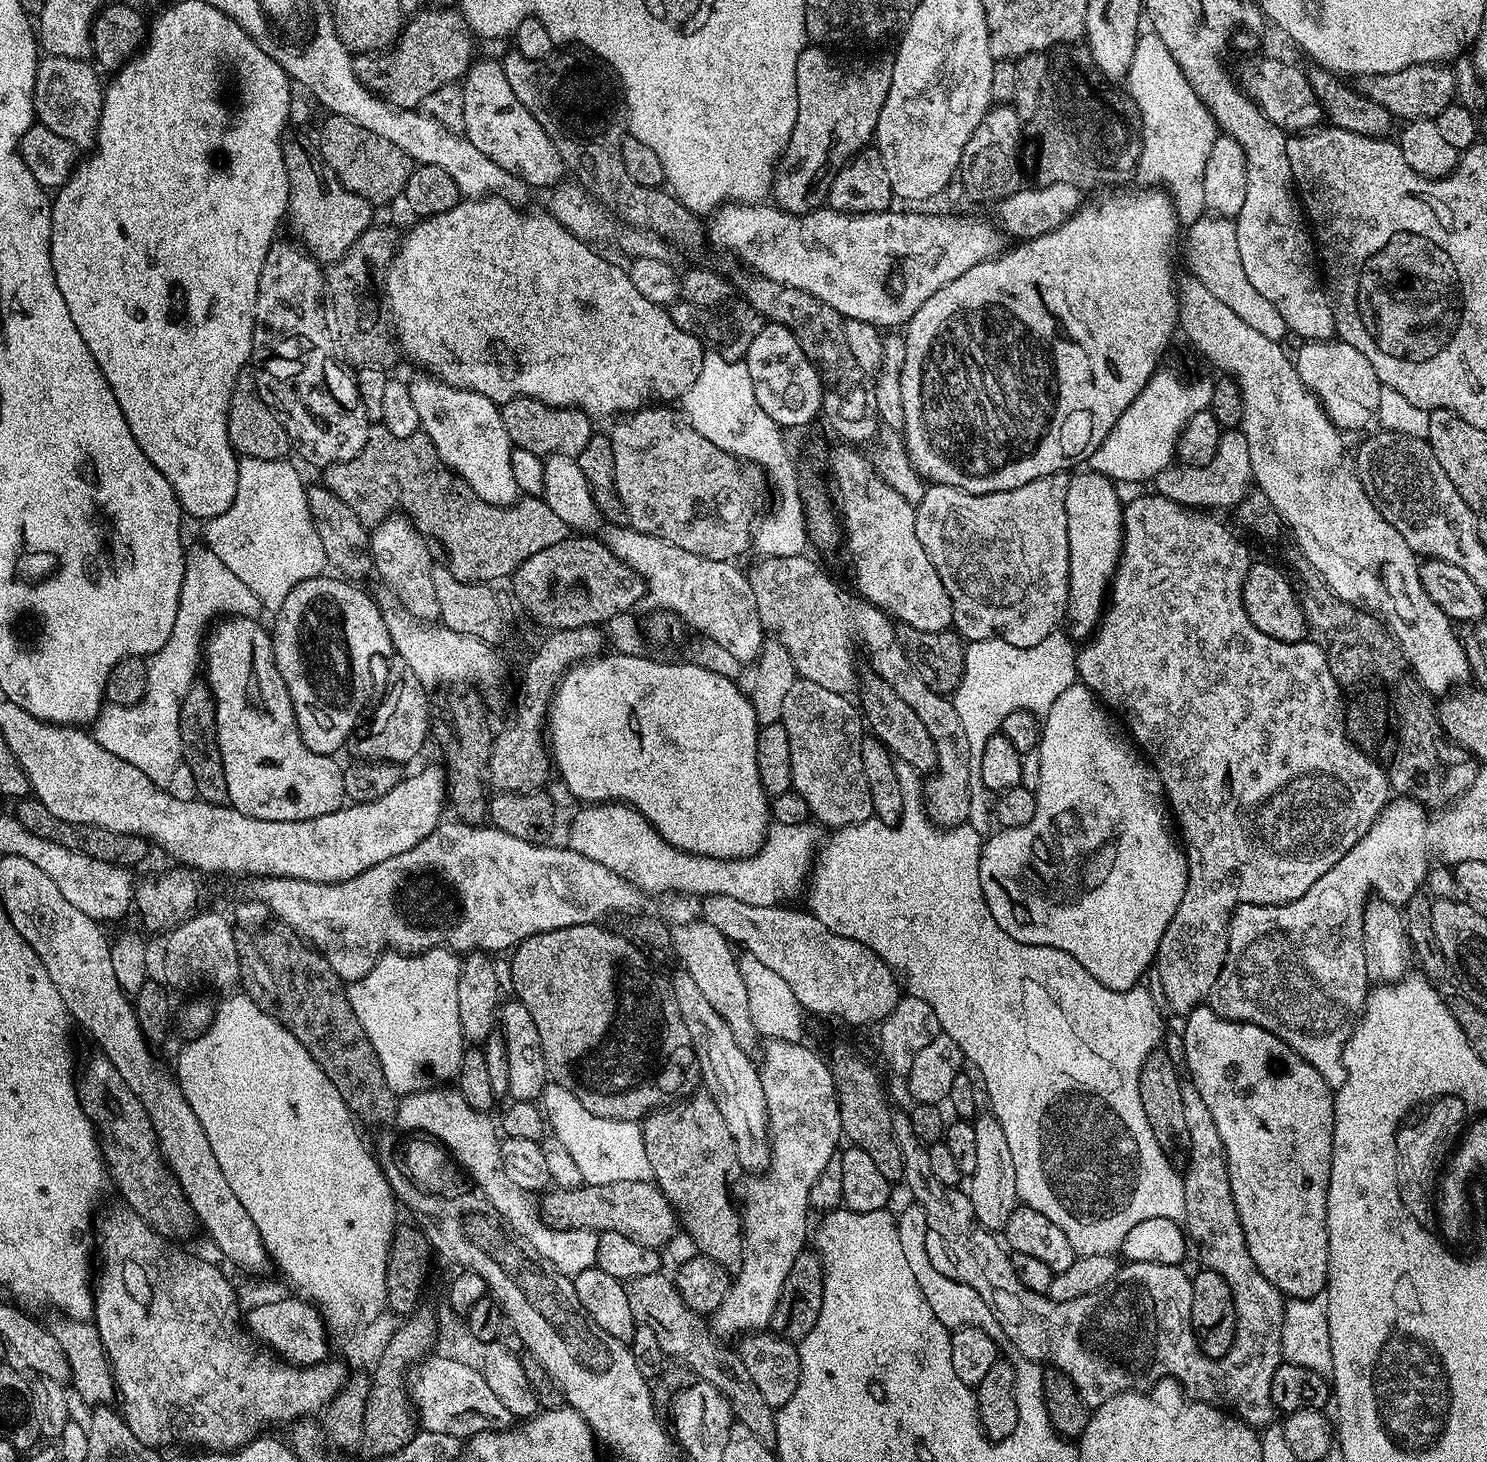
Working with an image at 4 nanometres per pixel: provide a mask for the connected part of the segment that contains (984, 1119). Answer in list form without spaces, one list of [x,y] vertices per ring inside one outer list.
[[[991,1114],[977,1115],[974,1120],[974,1139],[976,1140],[976,1164],[974,1174],[966,1177],[966,1191],[970,1206],[974,1206],[975,1223],[989,1230],[1003,1230],[1010,1214],[1018,1206],[1016,1179],[1014,1178],[1014,1158],[1006,1143],[1002,1126]]]

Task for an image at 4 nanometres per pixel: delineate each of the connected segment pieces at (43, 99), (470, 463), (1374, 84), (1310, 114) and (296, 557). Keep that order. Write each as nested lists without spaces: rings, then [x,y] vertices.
[[[45,55],[36,65],[34,82],[36,120],[42,126],[54,130],[58,138],[66,138],[66,142],[75,144],[80,150],[91,149],[96,143],[96,127],[104,105],[105,90],[102,80],[100,84],[99,74],[101,75],[88,60],[61,56]]]
[[[427,374],[416,375],[420,376],[407,381],[410,398],[418,409],[420,431],[434,442],[438,458],[442,458],[449,470],[461,476],[482,502],[503,508],[515,505],[522,493],[518,482],[514,482],[514,446],[506,434],[506,426],[502,426],[498,405],[477,392],[441,384]]]
[[[1447,63],[1415,64],[1390,74],[1365,76],[1359,81],[1358,88],[1363,95],[1378,102],[1378,106],[1386,106],[1393,118],[1400,119],[1401,116],[1404,122],[1434,118],[1457,99],[1455,74]]]
[[[1252,60],[1241,66],[1238,83],[1244,93],[1255,100],[1262,114],[1266,114],[1266,118],[1270,118],[1270,122],[1285,134],[1307,132],[1325,119],[1324,107],[1318,102],[1303,67],[1295,68],[1284,60]]]
[[[243,457],[238,466],[238,490],[230,510],[203,525],[203,543],[214,550],[218,559],[252,591],[264,610],[280,608],[282,602],[286,602],[286,594],[290,594],[298,582],[319,576],[329,567],[326,550],[322,550],[322,538],[318,538],[318,530],[314,530],[314,522],[310,518],[310,508],[306,502],[308,488],[303,478],[296,473],[295,466],[288,463],[287,459]]]

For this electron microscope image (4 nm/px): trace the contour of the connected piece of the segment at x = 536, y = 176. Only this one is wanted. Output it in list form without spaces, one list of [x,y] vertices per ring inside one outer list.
[[[477,59],[464,75],[462,87],[462,107],[466,110],[463,135],[478,146],[490,162],[498,162],[502,170],[519,176],[532,190],[551,190],[565,179],[566,169],[554,142],[550,142],[550,134],[546,134],[534,114],[518,102],[514,90],[510,90],[510,82],[506,82],[504,66],[499,59]]]

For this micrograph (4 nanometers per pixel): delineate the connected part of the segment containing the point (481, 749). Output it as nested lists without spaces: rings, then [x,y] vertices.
[[[452,686],[447,689],[448,692],[448,712],[452,715],[452,724],[456,727],[456,752],[452,752],[448,756],[448,764],[446,763],[446,796],[456,807],[454,812],[455,819],[465,824],[483,825],[488,820],[488,801],[489,793],[484,793],[486,789],[486,773],[488,771],[488,763],[490,762],[490,754],[492,753],[492,741],[494,739],[494,728],[488,725],[488,720],[484,717],[484,708],[480,705],[480,700],[475,696],[475,691],[469,690],[464,686]]]

